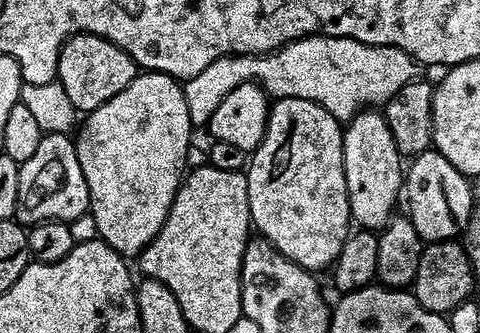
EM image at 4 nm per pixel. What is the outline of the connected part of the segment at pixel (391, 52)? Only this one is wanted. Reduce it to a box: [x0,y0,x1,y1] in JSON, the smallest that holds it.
[182,35,421,126]

